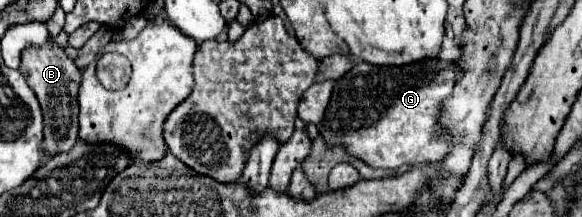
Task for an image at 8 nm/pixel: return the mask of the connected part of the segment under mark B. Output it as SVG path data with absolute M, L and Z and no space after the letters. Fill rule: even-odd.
M47 40L43 46L29 46L21 54L23 76L31 90L35 92L37 100L41 102L43 116L45 116L45 140L43 148L47 154L57 154L69 150L77 140L77 88L81 82L81 70L77 68L75 60L69 58L65 48Z

